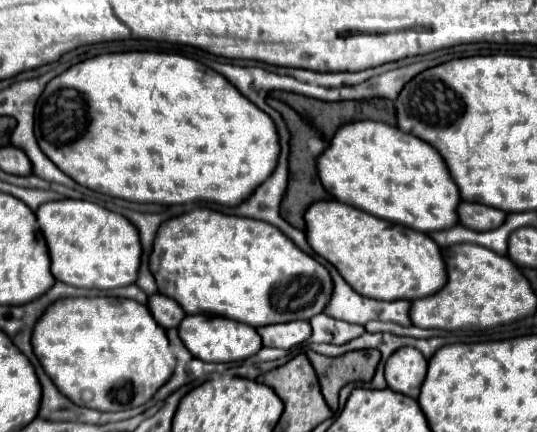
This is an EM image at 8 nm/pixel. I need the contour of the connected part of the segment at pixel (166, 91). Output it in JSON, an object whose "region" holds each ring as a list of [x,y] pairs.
{"region":[[[124,51],[124,53],[104,53],[90,57],[86,61],[80,61],[54,77],[44,93],[40,95],[36,103],[36,139],[40,149],[46,153],[60,171],[64,171],[68,177],[72,177],[78,185],[88,187],[92,191],[136,201],[136,203],[160,203],[160,205],[182,205],[190,201],[204,201],[204,203],[220,203],[220,205],[236,205],[242,203],[248,197],[248,191],[260,183],[260,179],[266,179],[272,173],[272,167],[276,165],[276,153],[280,151],[278,139],[276,139],[276,127],[272,127],[272,119],[264,115],[260,109],[256,109],[254,103],[248,103],[232,83],[228,83],[220,73],[212,71],[210,67],[204,67],[202,63],[190,59],[190,57],[175,51]]]}

